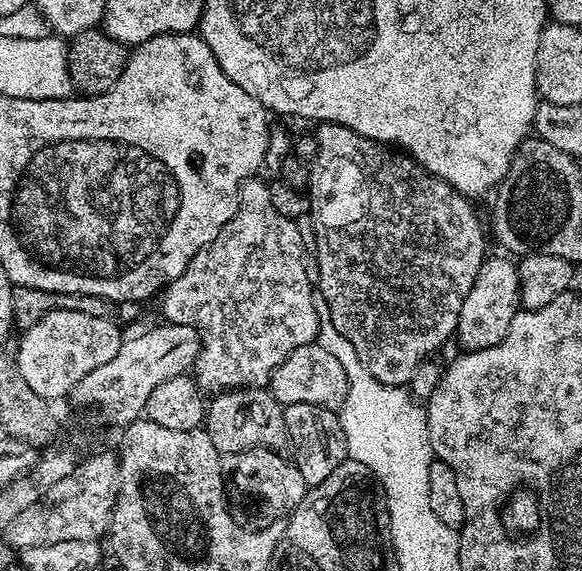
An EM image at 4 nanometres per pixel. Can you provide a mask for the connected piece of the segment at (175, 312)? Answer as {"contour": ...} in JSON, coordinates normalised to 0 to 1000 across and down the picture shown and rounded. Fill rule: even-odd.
{"contour":[[[431,312],[416,320],[409,338],[402,378],[323,459],[316,480],[284,499],[278,546],[296,567],[330,571],[340,580],[347,609],[340,632],[333,636],[342,680],[354,690],[373,690],[399,680],[448,680],[462,674],[464,657],[478,646],[481,634],[524,602],[546,594],[543,557],[543,518],[536,510],[536,483],[526,478],[519,454],[529,448],[529,434],[519,427],[510,387],[488,382],[488,375],[467,361],[462,320],[454,313]]]}

